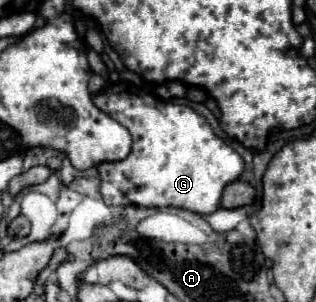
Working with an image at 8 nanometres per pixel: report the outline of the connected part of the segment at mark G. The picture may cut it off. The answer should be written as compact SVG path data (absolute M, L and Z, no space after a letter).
M127 82L109 84L93 96L93 102L123 124L133 138L131 152L125 160L99 164L101 196L107 204L175 206L197 214L211 214L219 208L225 184L237 180L243 172L241 156L211 130L201 114L187 106L157 100Z

